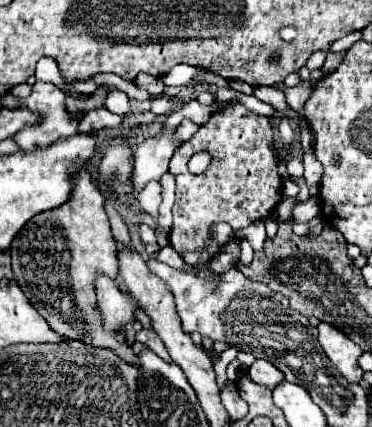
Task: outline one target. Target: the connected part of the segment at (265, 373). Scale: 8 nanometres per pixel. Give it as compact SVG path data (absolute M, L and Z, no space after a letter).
M258 359L258 361L254 361L254 363L250 365L248 375L250 375L250 379L252 379L254 383L264 385L264 387L268 387L270 391L274 391L274 389L282 383L282 379L284 379L284 375L282 375L272 363L262 361L262 359Z

